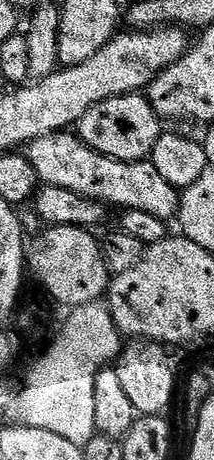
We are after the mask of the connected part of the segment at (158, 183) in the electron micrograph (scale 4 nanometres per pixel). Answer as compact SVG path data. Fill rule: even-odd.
M74 133L46 135L29 144L24 152L25 158L34 168L35 176L45 186L66 189L86 199L96 199L111 208L114 206L127 211L150 213L152 217L163 221L175 218L179 192L156 173L154 164L149 161L125 163L110 159L86 146Z

